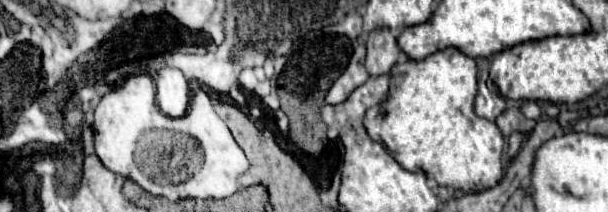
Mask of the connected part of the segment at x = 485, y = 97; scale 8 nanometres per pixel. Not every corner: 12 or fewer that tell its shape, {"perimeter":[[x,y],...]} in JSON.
{"perimeter":[[478,83],[476,115],[494,121],[504,111],[504,99]]}

